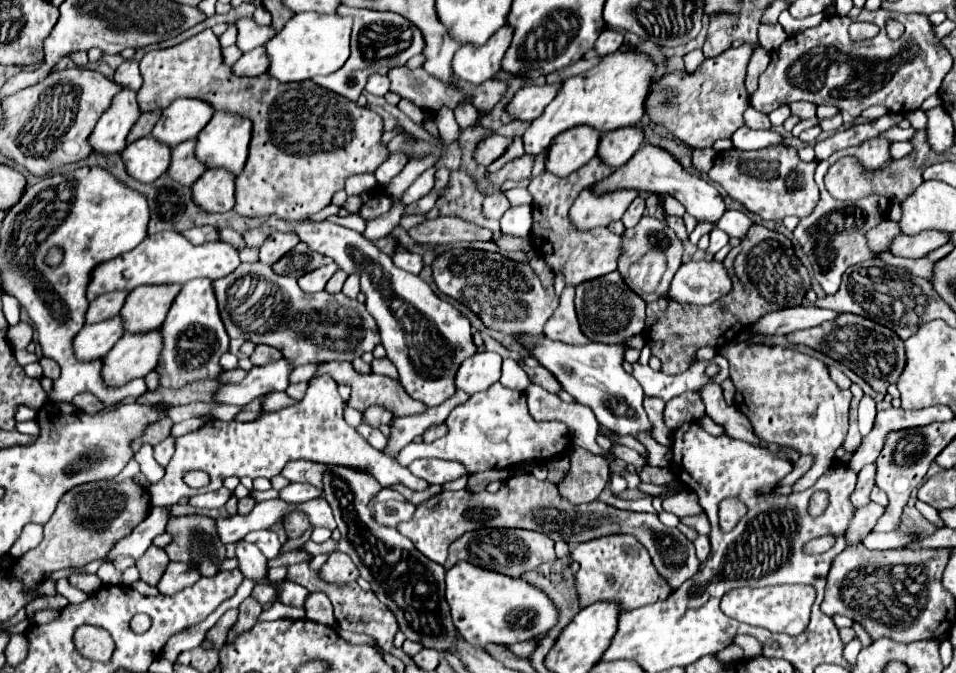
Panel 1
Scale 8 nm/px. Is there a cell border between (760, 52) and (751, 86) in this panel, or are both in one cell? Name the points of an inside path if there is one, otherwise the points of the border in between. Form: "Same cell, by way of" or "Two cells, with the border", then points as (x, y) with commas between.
Same cell, by way of (754, 69)

